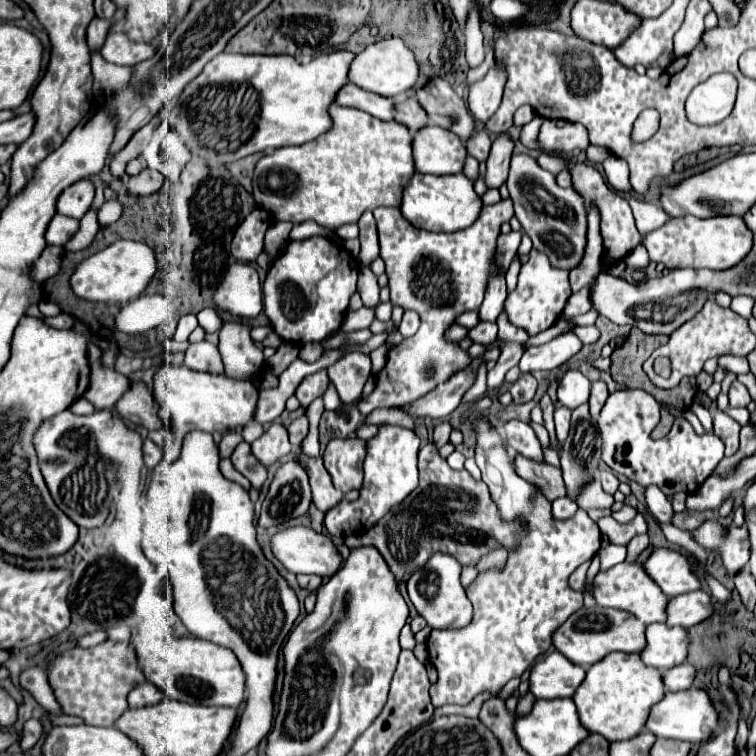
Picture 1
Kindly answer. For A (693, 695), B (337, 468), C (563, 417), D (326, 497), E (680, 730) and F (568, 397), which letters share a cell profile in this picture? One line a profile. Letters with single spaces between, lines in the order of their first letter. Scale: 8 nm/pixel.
A E
B
C
D
F

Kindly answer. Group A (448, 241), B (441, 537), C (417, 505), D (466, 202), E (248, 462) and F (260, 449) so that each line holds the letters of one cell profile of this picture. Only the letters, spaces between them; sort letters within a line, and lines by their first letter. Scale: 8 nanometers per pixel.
A
B C
D
E
F

